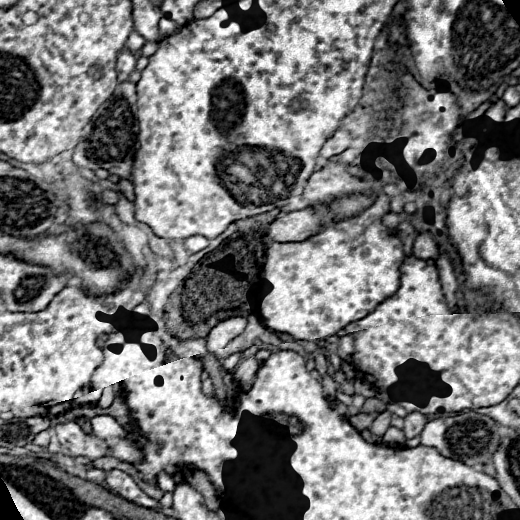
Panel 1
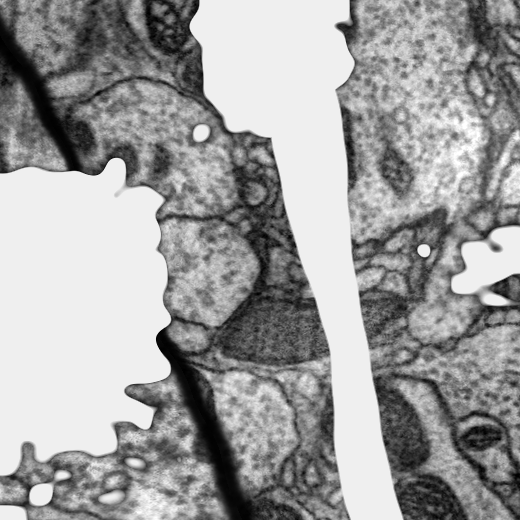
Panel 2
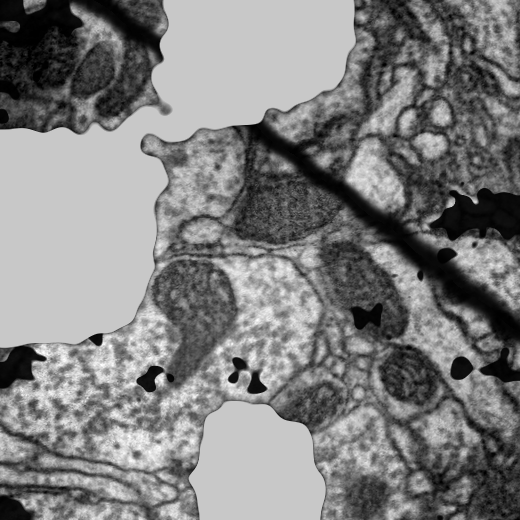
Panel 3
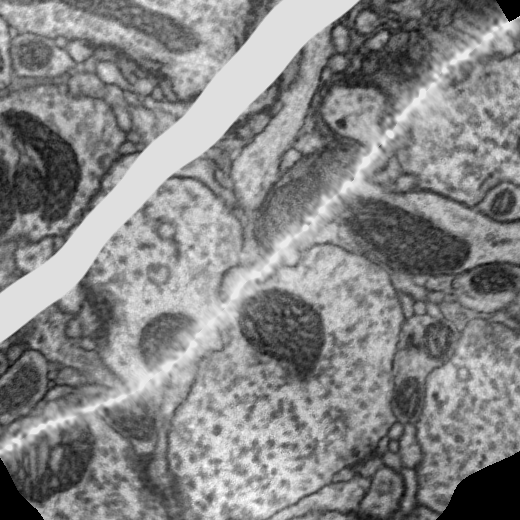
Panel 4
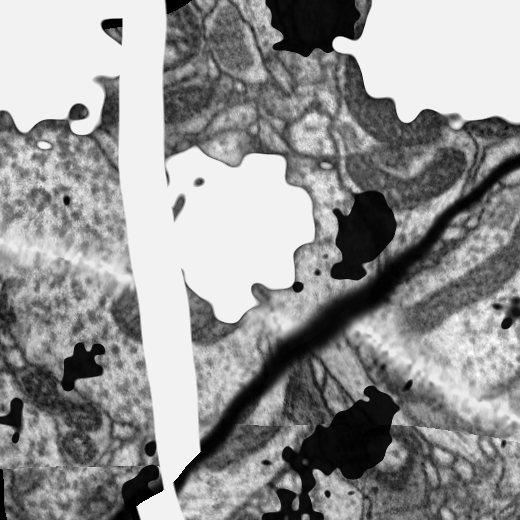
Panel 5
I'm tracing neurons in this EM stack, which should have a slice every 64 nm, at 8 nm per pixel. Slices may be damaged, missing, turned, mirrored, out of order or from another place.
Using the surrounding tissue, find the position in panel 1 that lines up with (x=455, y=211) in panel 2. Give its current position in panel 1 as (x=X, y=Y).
(x=219, y=440)

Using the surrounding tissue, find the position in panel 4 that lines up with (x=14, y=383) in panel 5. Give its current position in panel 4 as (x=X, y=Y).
(x=419, y=426)

